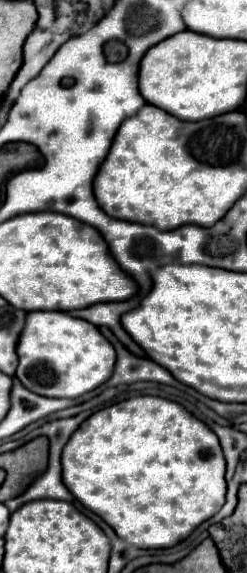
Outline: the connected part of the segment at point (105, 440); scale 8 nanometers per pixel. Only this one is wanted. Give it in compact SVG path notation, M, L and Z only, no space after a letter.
M132 397L90 415L62 451L62 479L68 491L100 515L116 535L140 549L162 549L184 541L198 525L214 517L226 495L226 461L218 437L184 407L162 397Z

